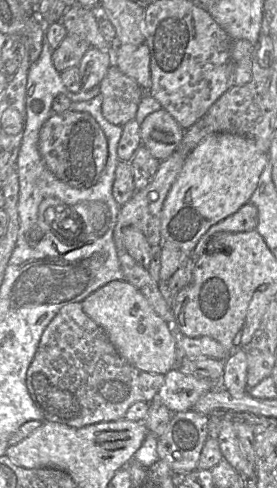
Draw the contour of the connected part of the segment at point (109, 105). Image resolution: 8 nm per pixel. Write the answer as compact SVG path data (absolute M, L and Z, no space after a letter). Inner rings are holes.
M112 63L100 83L102 113L112 124L123 126L135 119L144 89Z

